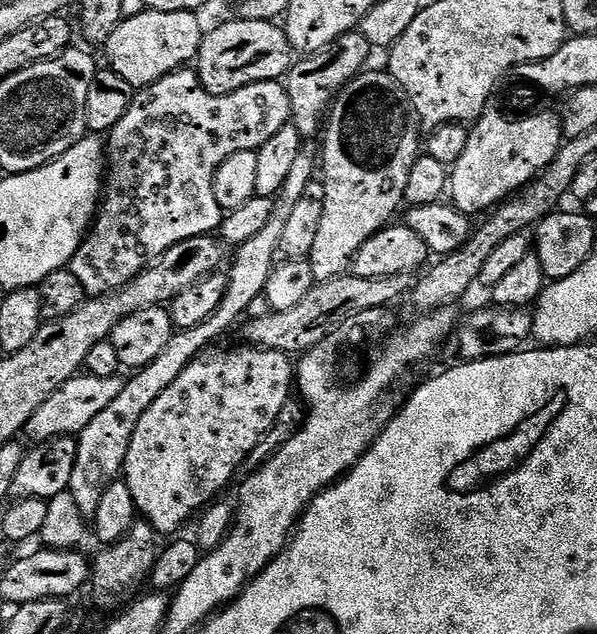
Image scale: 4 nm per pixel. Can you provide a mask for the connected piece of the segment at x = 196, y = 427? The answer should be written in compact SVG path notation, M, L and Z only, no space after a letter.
M244 346L233 347L230 351L210 349L194 359L170 387L159 393L151 409L147 409L147 413L139 417L139 425L135 425L125 458L123 482L131 489L140 518L150 523L158 536L177 533L172 531L179 530L217 497L215 495L232 481L237 467L245 467L251 449L255 449L271 425L275 425L279 412L291 397L295 387L294 360L282 351Z

